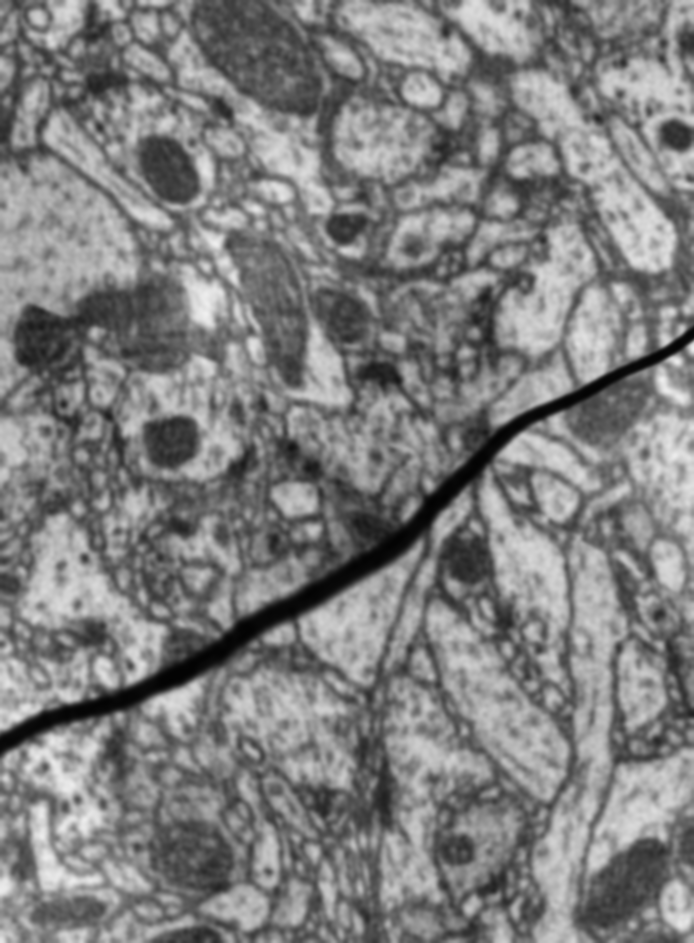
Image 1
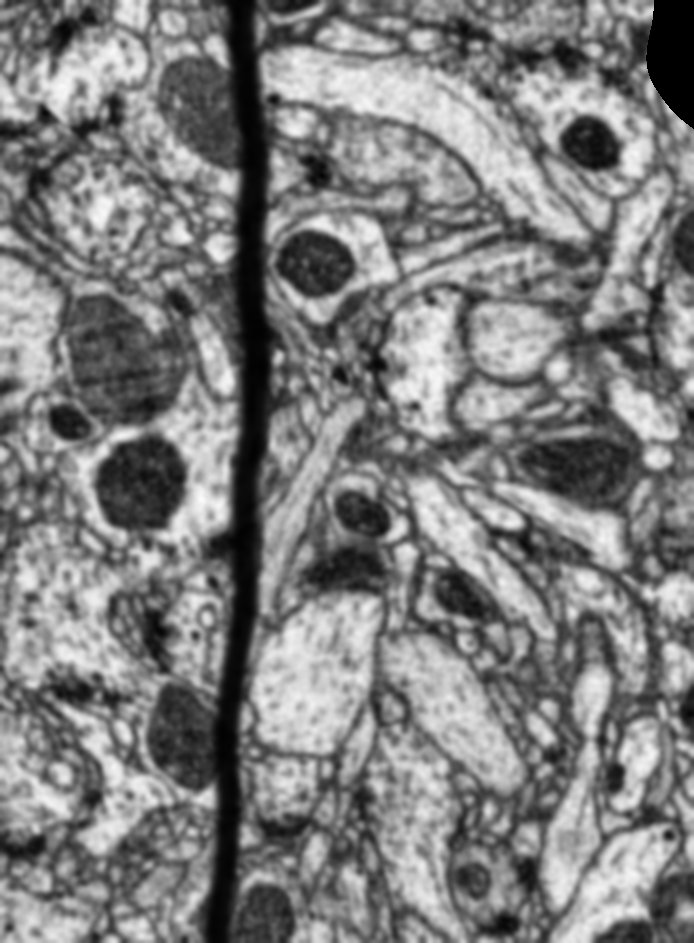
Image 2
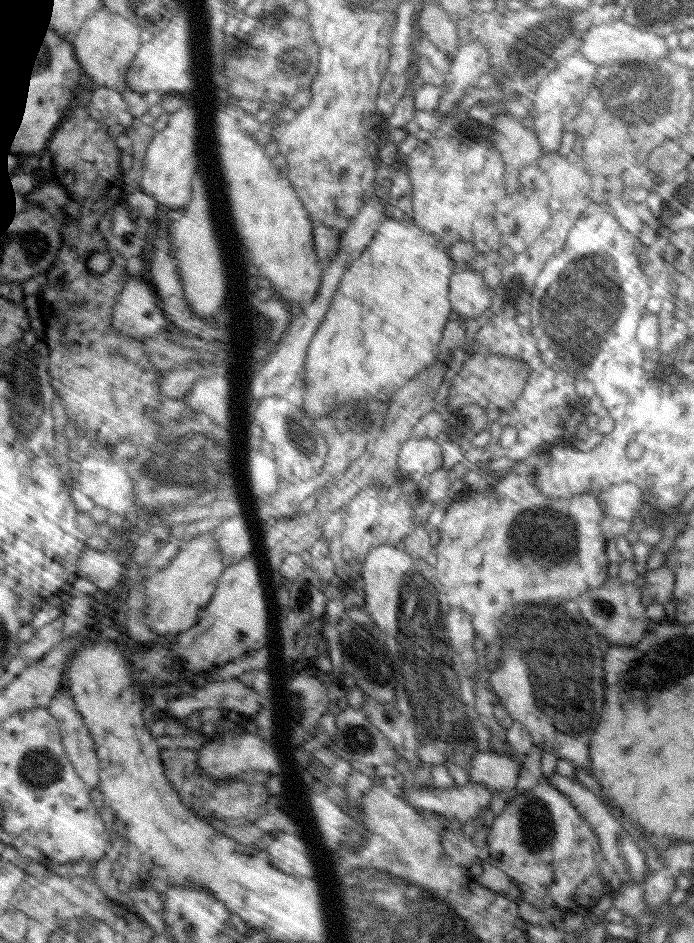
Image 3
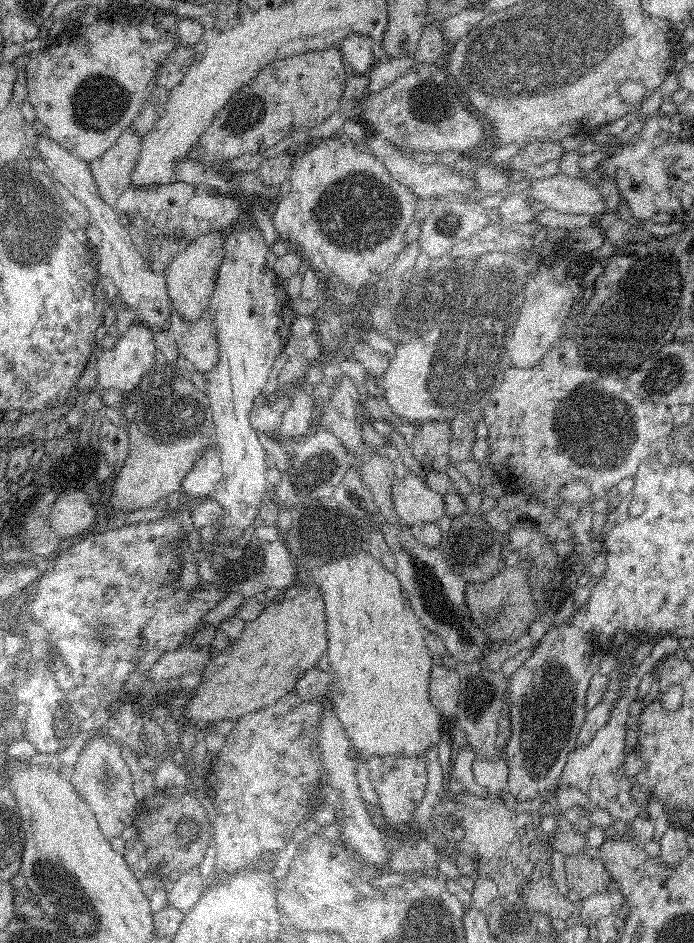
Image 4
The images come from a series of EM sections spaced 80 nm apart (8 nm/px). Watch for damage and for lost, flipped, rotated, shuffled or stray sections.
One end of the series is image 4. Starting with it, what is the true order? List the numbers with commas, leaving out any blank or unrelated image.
4, 2, 3, 1

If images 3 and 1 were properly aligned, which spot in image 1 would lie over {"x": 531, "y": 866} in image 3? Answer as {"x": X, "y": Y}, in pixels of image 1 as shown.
{"x": 161, "y": 128}

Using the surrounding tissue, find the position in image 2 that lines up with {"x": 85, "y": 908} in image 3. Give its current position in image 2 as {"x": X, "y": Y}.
{"x": 508, "y": 19}

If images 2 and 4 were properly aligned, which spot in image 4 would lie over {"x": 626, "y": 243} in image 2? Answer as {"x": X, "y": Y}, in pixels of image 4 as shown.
{"x": 97, "y": 206}

